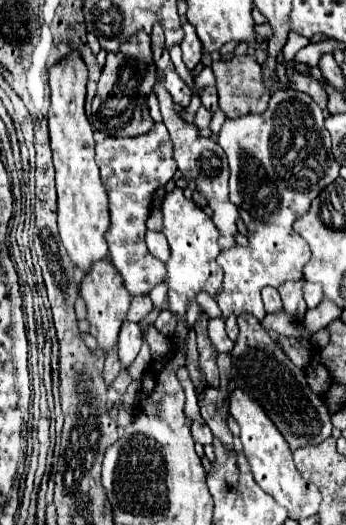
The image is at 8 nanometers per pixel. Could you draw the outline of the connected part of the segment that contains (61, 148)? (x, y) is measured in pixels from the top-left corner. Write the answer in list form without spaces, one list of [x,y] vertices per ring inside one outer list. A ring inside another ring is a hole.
[[[73,51],[65,61],[53,65],[49,69],[49,87],[51,87],[51,109],[49,109],[49,135],[51,135],[51,149],[53,149],[53,163],[55,163],[55,181],[57,181],[57,207],[59,207],[59,235],[67,249],[67,255],[75,267],[79,267],[83,273],[89,273],[93,263],[109,257],[109,247],[105,241],[105,233],[111,225],[109,217],[109,197],[107,189],[101,181],[97,163],[93,159],[95,155],[95,141],[93,141],[93,129],[85,115],[85,83],[87,83],[87,67],[81,61],[79,53]]]

